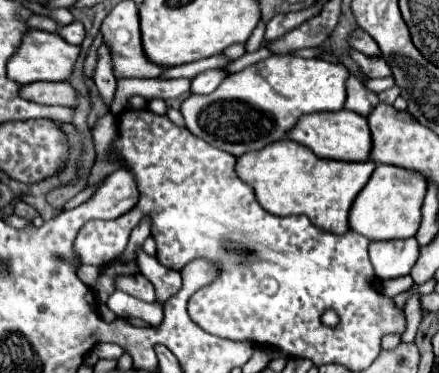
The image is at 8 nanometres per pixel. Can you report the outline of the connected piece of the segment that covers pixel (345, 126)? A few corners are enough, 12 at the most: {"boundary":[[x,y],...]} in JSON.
{"boundary":[[303,115],[287,137],[321,159],[367,161],[365,117]]}

